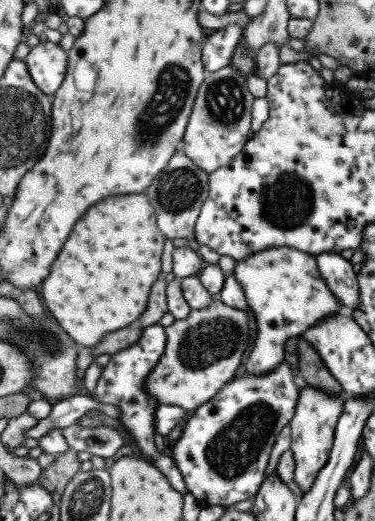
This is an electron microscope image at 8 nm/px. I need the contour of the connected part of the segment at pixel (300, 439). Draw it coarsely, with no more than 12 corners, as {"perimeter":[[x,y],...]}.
{"perimeter":[[301,390],[290,427],[293,481],[306,494],[329,457],[345,399]]}

